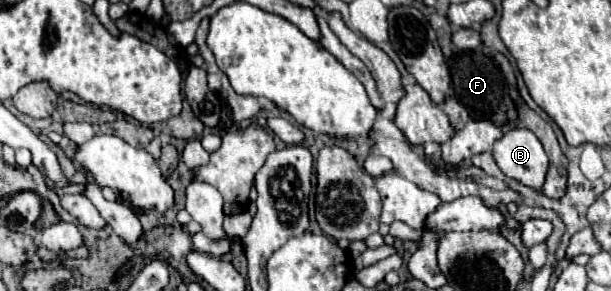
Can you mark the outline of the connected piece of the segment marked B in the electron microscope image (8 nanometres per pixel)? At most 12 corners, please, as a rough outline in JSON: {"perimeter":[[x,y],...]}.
{"perimeter":[[529,129],[493,145],[507,177],[541,191],[547,155]]}

